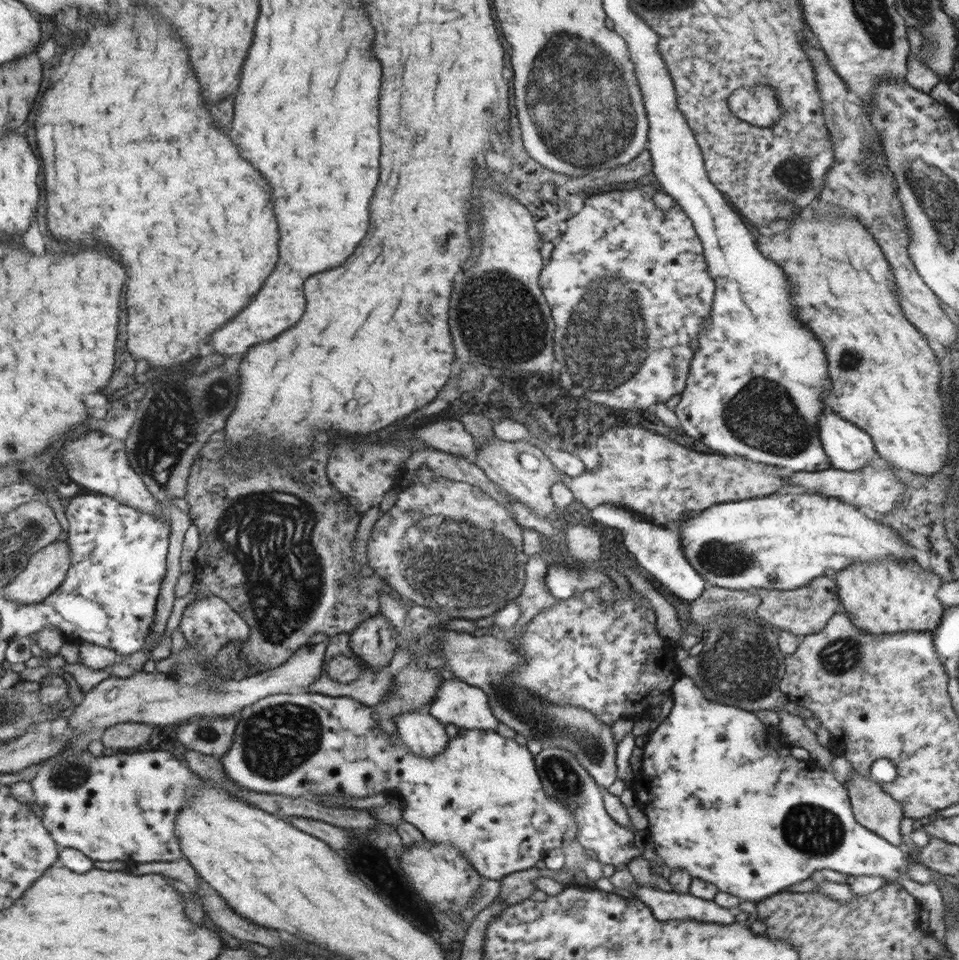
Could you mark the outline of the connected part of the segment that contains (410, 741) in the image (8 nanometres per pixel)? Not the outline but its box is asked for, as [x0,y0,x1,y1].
[395,711,449,756]

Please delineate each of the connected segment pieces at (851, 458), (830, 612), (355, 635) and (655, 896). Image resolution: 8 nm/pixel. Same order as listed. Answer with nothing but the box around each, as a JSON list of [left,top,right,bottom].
[[816,405,875,471],[752,573,844,637],[351,613,397,670],[634,886,736,925]]

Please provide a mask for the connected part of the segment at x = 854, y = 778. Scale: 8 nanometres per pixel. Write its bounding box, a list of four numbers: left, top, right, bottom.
[847,772,906,846]

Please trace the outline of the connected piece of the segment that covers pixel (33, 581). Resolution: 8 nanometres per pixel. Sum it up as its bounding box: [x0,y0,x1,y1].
[2,540,73,604]

